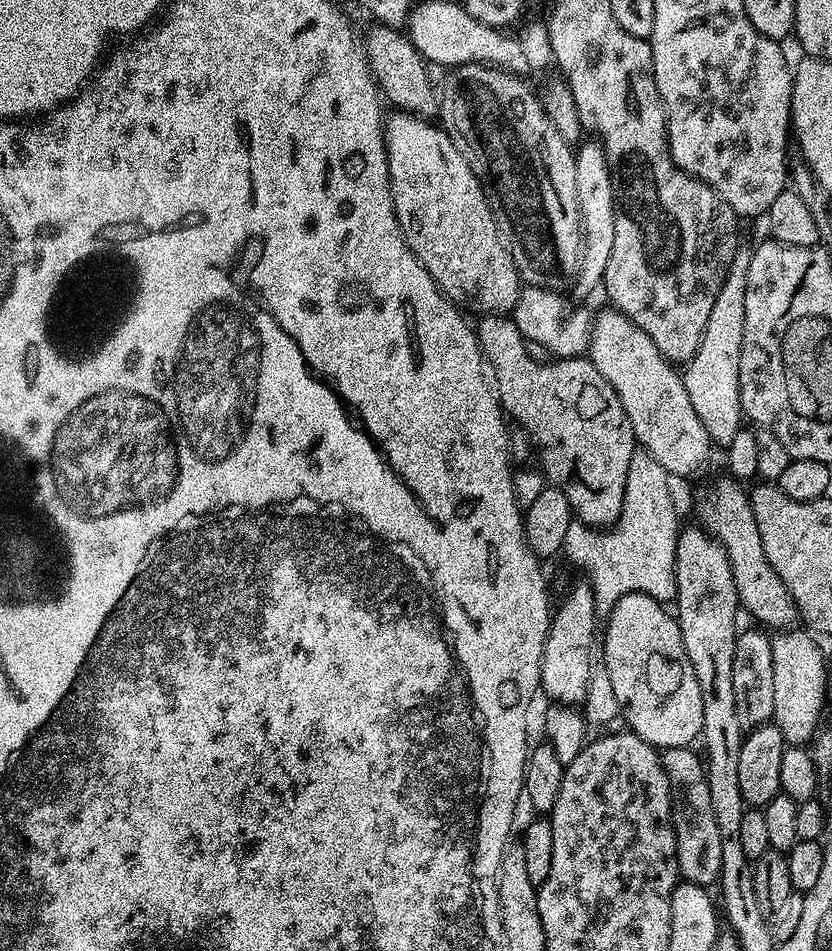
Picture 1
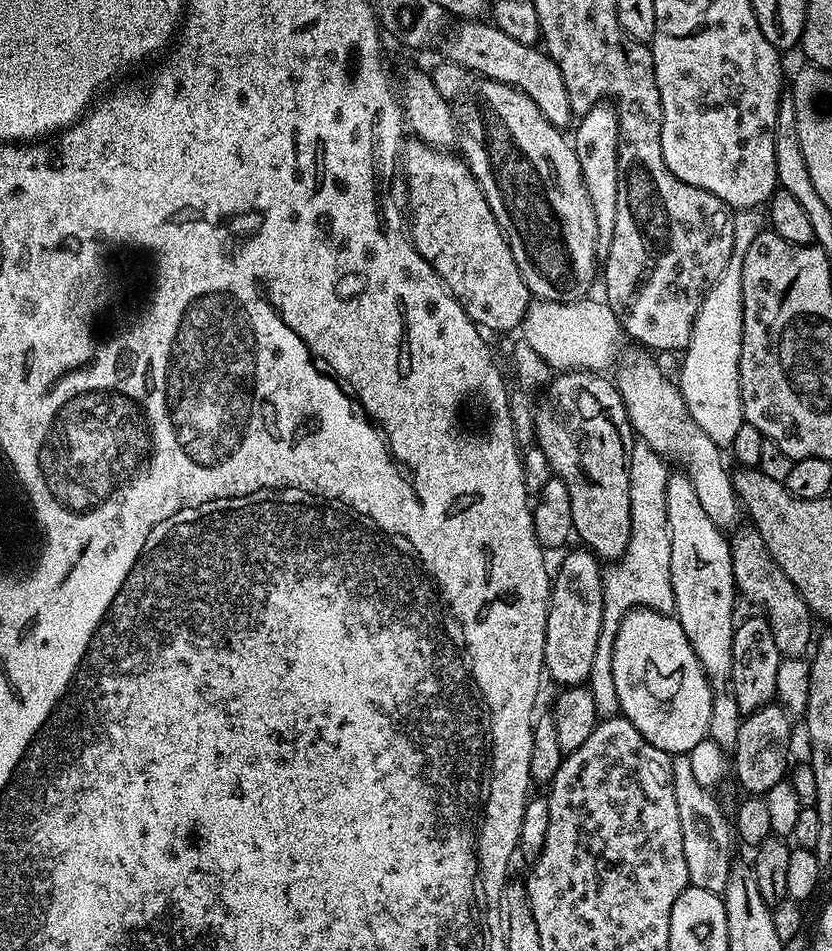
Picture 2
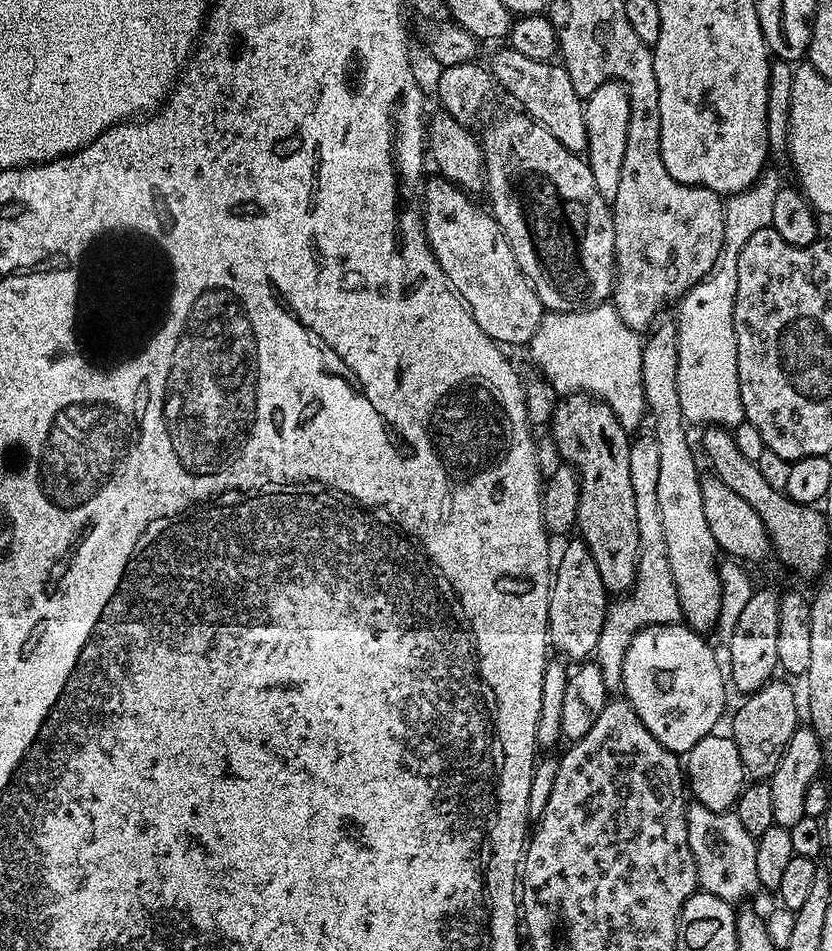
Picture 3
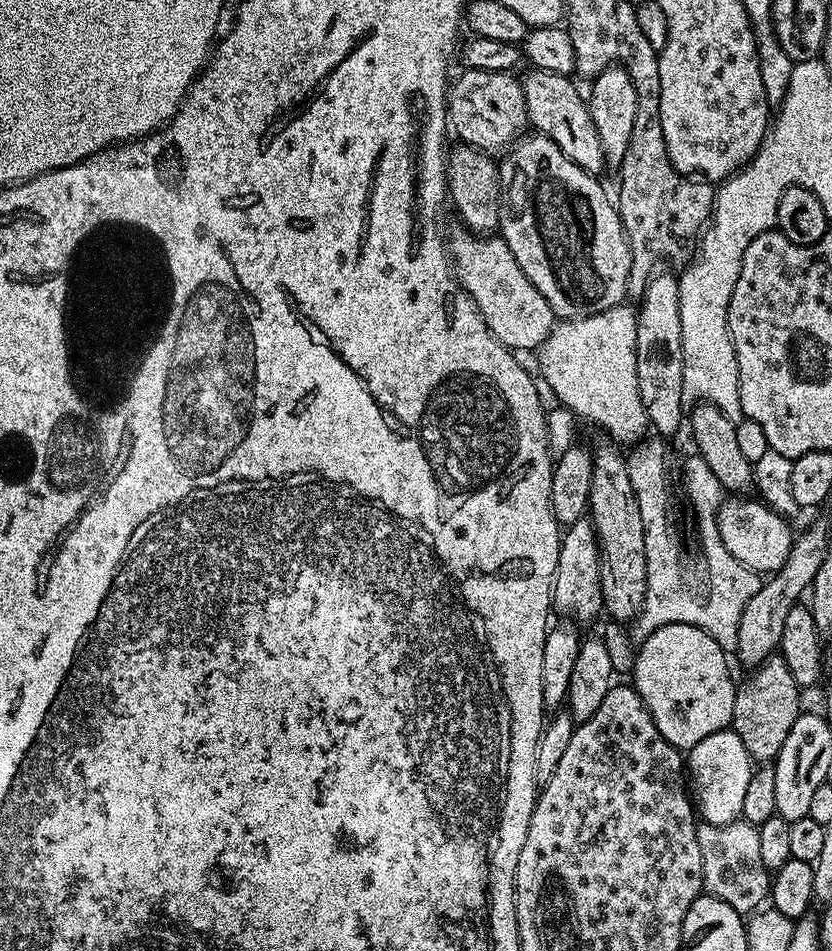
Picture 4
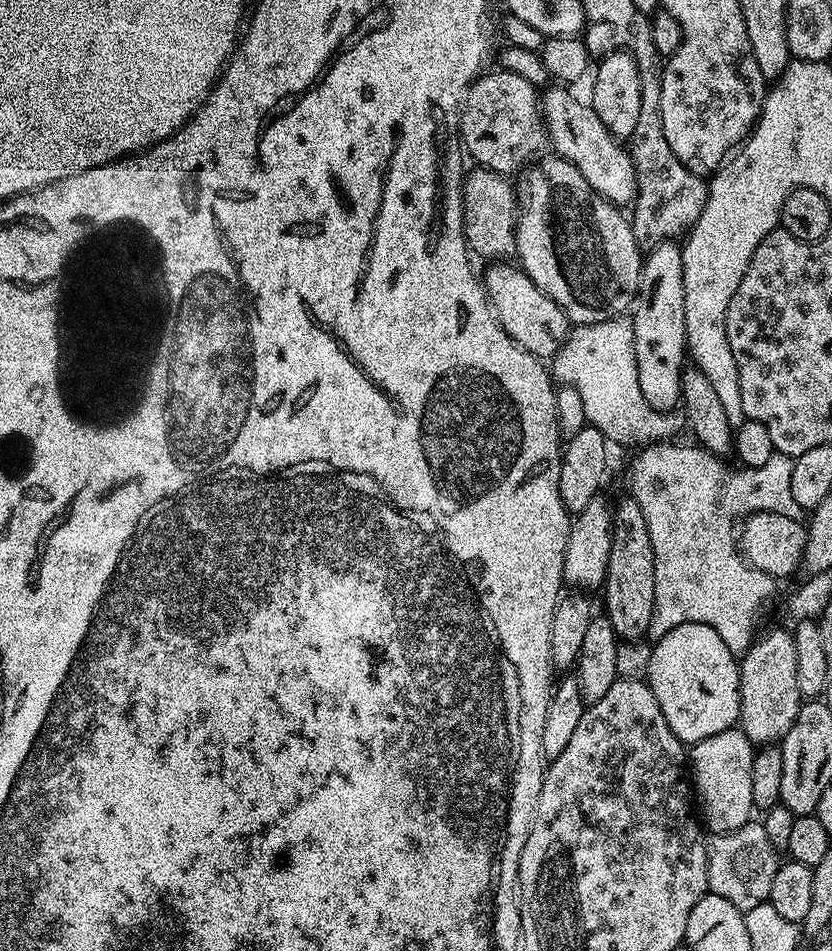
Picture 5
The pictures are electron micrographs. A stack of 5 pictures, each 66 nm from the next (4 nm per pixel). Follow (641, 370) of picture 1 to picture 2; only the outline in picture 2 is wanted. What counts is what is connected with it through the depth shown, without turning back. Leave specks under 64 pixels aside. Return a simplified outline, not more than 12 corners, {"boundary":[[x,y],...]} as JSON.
{"boundary":[[648,350],[616,387],[633,433],[694,482],[721,530],[742,516],[721,445]]}

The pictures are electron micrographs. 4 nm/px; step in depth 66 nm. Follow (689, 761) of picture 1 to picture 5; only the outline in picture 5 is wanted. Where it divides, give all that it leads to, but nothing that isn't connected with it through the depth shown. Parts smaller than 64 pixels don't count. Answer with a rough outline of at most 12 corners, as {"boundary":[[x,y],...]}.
{"boundary":[[763,823],[709,835],[708,890],[768,903],[778,849]]}

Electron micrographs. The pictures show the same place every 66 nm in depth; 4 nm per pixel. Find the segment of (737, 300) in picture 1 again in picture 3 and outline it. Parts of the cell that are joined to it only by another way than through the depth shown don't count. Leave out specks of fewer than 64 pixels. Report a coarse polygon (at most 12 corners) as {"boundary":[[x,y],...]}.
{"boundary":[[782,180],[727,197],[720,263],[678,302],[678,402],[689,425],[745,423],[738,254],[772,227]]}

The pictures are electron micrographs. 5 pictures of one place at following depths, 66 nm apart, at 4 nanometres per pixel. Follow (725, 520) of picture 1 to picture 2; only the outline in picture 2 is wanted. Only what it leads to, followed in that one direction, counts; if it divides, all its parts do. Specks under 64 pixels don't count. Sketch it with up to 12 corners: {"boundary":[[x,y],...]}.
{"boundary":[[756,529],[731,533],[737,593],[803,657],[814,617]]}

